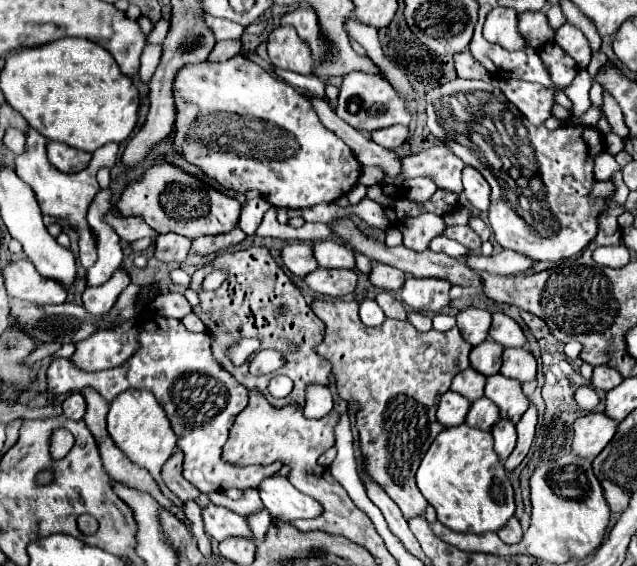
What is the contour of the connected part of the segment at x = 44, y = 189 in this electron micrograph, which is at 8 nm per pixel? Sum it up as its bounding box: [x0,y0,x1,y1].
[16,130,118,268]

